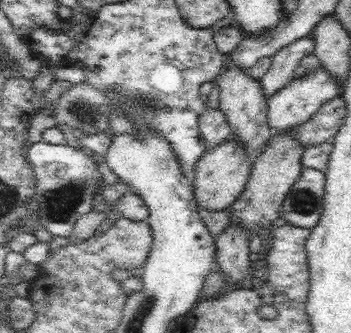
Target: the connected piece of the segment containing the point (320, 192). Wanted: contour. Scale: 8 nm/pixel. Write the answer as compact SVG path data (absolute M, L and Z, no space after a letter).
M305 167L284 199L280 217L301 228L316 227L324 207L325 172Z

